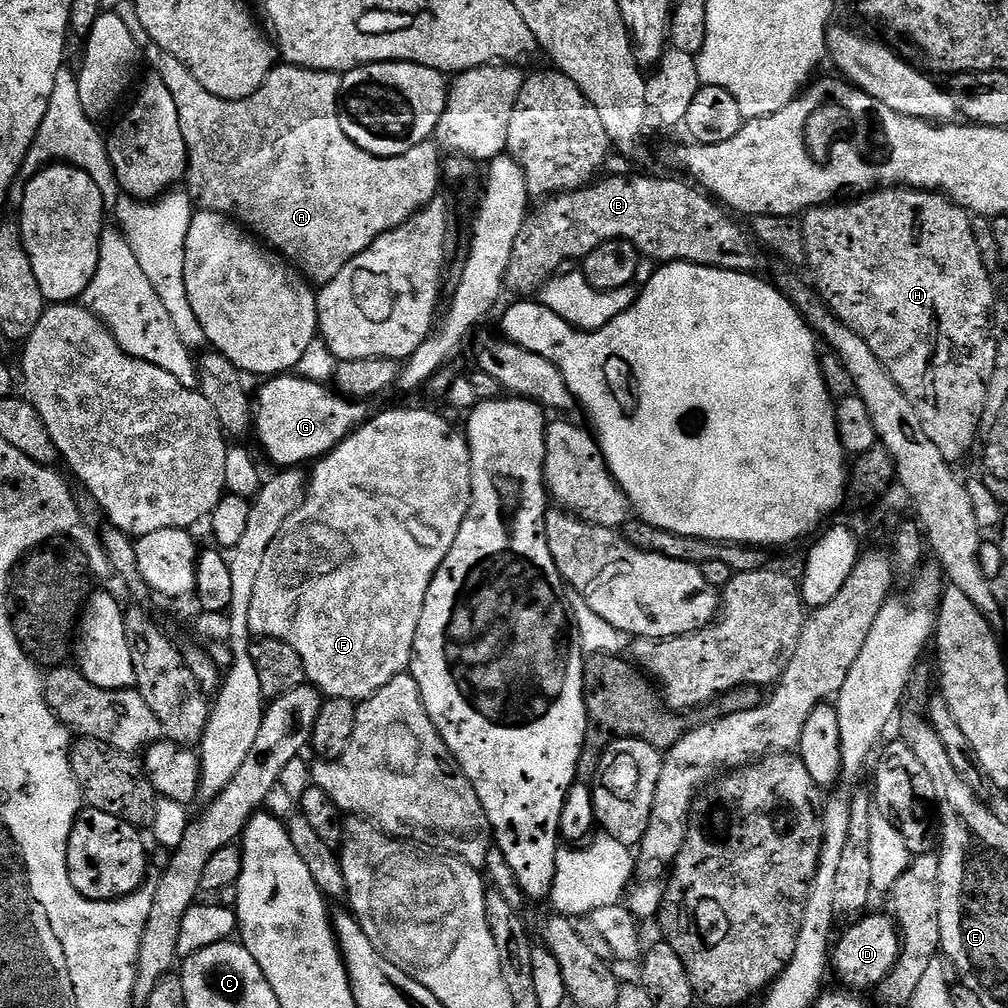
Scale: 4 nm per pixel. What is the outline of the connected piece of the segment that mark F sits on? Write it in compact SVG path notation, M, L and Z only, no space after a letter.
M392 408L389 412L380 412L364 421L352 435L347 436L338 447L323 457L310 472L307 495L299 508L294 510L278 531L277 537L270 542L263 559L262 570L258 573L254 585L254 594L250 603L248 627L257 637L269 640L281 640L290 645L304 663L306 680L328 698L339 698L349 702L369 700L382 686L386 686L395 676L407 673L412 662L412 647L422 618L422 606L426 602L426 590L442 566L454 538L468 513L472 501L472 475L470 474L470 450L468 437L460 432L448 420L443 420L436 412L427 412L424 408Z

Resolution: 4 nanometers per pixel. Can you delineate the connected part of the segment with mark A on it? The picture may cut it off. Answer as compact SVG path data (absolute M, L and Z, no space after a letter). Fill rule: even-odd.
M167 54L159 57L160 68L158 74L162 82L166 82L166 90L174 96L174 106L178 106L178 122L182 126L182 138L186 142L188 151L188 170L186 173L186 191L193 201L205 212L217 212L229 217L243 226L251 235L259 238L269 249L275 250L283 259L287 260L305 280L316 286L323 286L340 273L346 265L362 250L369 248L382 234L402 226L414 214L418 214L431 200L437 199L442 181L442 149L432 140L423 140L414 150L406 150L401 156L372 156L362 150L342 130L338 101L340 98L339 72L319 72L309 68L299 68L293 64L281 63L272 69L262 82L260 89L249 100L223 100L210 94L199 81L190 74L190 70L178 58Z

